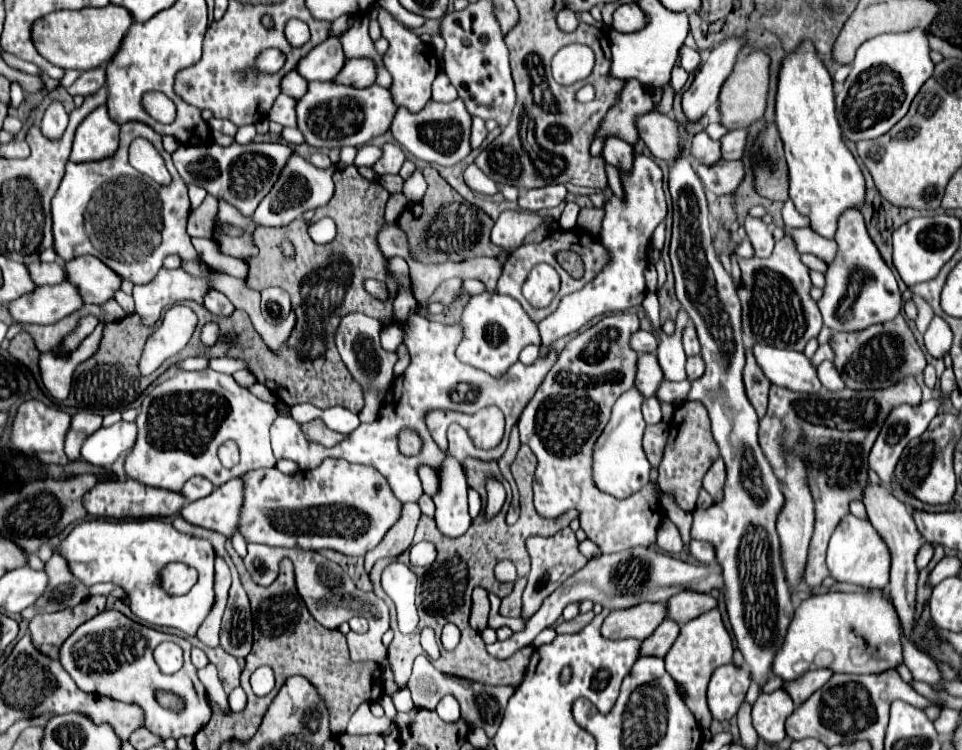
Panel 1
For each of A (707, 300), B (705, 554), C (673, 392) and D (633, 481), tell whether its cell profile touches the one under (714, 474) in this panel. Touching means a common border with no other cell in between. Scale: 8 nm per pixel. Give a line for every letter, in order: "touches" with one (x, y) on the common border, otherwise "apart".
A: touches (725, 478)
B: apart
C: apart
D: apart

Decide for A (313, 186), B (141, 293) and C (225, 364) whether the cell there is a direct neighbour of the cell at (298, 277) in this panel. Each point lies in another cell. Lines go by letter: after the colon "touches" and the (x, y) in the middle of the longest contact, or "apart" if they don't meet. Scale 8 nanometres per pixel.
A: touches (333, 191)
B: touches (194, 301)
C: touches (231, 358)

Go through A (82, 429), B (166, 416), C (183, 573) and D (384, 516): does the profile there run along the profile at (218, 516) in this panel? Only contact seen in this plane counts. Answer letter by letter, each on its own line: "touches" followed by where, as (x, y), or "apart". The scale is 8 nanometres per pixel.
A: apart
B: touches (227, 481)
C: apart
D: touches (241, 503)

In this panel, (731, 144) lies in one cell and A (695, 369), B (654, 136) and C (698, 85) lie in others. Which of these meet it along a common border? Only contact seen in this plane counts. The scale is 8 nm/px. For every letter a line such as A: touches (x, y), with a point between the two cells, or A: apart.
A: apart
B: apart
C: apart

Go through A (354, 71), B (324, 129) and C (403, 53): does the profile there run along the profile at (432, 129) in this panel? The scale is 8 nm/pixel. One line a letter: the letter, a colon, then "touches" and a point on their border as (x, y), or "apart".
A: apart
B: touches (393, 117)
C: touches (414, 111)

